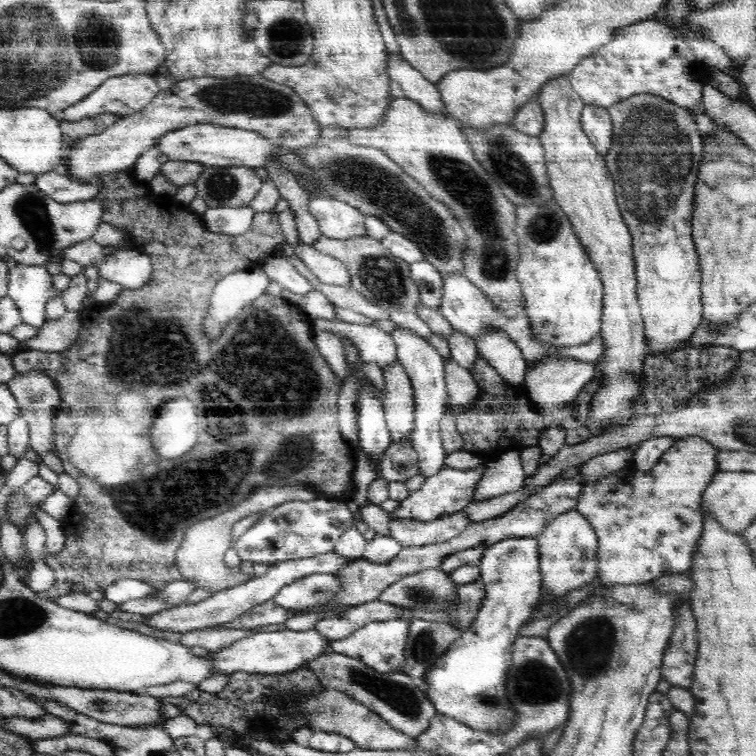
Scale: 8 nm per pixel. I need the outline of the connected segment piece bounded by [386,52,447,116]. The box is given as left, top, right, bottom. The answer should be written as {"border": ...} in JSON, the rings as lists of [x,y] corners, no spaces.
{"border":[[[388,52],[389,94],[393,98],[414,100],[426,112],[447,116],[446,105],[436,84],[430,82],[422,73],[401,56]]]}

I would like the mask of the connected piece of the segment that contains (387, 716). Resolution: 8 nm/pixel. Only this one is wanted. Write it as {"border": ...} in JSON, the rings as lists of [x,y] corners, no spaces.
{"border":[[[330,653],[320,656],[316,661],[304,667],[316,673],[325,689],[335,689],[348,694],[354,700],[373,710],[392,728],[416,737],[422,734],[430,720],[439,712],[427,698],[426,692],[414,684],[408,675],[402,673],[382,673],[374,671],[360,660],[342,654]]]}

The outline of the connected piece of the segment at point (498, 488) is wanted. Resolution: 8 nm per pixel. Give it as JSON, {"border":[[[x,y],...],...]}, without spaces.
{"border":[[[511,450],[497,458],[488,459],[486,470],[476,484],[472,501],[483,501],[520,490],[524,487],[526,476],[520,462],[520,451]]]}

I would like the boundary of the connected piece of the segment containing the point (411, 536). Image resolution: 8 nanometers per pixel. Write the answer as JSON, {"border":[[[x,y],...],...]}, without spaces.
{"border":[[[464,509],[430,522],[395,520],[390,516],[390,534],[403,546],[426,546],[458,536],[472,524]]]}

